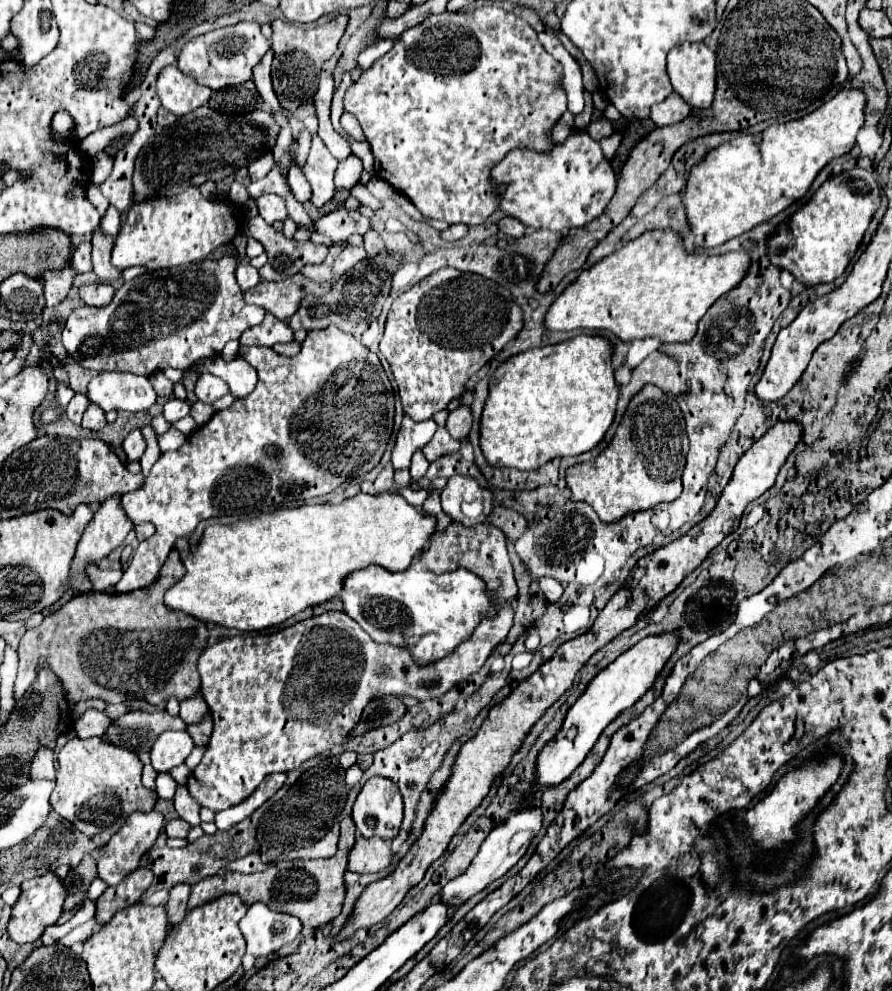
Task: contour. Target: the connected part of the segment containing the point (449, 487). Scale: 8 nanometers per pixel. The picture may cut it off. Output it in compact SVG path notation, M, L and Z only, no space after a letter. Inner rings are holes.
M452 476L452 478L448 478L448 484L442 490L440 498L442 498L444 512L452 520L456 520L456 522L464 520L464 514L460 510L460 504L464 500L468 500L468 502L470 500L482 500L482 504L484 504L484 516L488 516L490 510L492 510L492 492L486 490L486 488L482 488L470 476Z

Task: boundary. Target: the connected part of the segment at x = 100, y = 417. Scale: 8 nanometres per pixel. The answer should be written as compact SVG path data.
M90 404L90 406L86 408L86 412L84 412L82 426L84 426L84 428L90 428L90 430L94 430L94 432L100 432L100 430L106 426L106 414L102 412L102 408Z

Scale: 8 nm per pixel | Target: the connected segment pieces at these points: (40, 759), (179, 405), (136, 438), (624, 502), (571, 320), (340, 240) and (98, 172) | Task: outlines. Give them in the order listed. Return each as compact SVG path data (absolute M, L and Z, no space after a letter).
M40 748L34 762L32 762L32 772L30 772L32 780L54 780L56 778L56 770L52 764L52 750L48 748Z
M170 398L170 400L164 404L164 418L166 418L168 424L174 424L176 420L184 418L188 412L190 412L188 402L182 402L182 400L176 400L176 398Z
M134 428L134 430L128 434L128 438L124 440L122 448L124 448L124 454L126 454L126 462L138 462L138 460L142 458L144 448L146 448L146 442L144 442L144 438L142 438L140 428Z
M644 386L628 404L616 436L604 452L586 464L566 470L572 502L588 502L602 522L618 522L630 512L650 510L660 502L672 502L682 492L688 436L684 416L674 398L656 386Z
M650 230L630 240L618 252L606 256L590 270L584 270L578 280L574 280L550 306L546 314L546 328L550 330L576 330L576 328L592 328L592 330L610 330L624 342L632 342L638 338L660 338L662 342L690 342L696 334L700 318L706 310L726 292L742 282L742 278L750 270L750 256L742 250L728 252L722 256L706 256L696 252L686 252L684 238L680 232L666 230Z
M338 208L316 222L316 232L326 234L334 244L344 244L352 234L366 234L372 230L370 218L362 216L358 210Z
M100 152L100 154L96 154L92 158L92 176L90 176L90 180L94 184L100 184L100 182L104 182L108 178L110 170L112 170L112 158L108 154Z

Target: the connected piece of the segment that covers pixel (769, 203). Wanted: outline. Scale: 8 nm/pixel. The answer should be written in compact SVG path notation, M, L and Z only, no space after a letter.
M842 88L832 100L802 120L770 126L758 136L742 134L710 150L704 162L692 168L682 192L696 246L712 248L724 244L800 200L830 160L854 148L856 134L864 126L864 110L864 92L858 88Z

